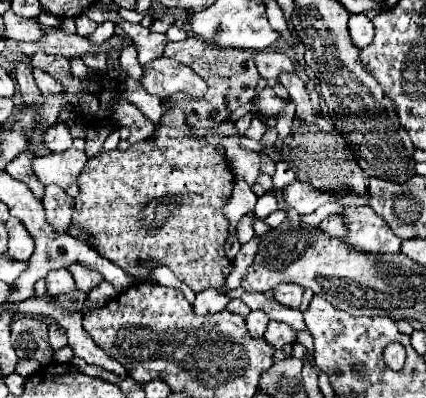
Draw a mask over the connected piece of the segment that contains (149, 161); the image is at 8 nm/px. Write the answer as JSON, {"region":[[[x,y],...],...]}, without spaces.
{"region":[[[180,108],[166,110],[160,118],[160,128],[152,138],[130,146],[126,152],[114,149],[100,152],[86,162],[86,170],[78,176],[78,196],[74,198],[72,222],[90,232],[96,250],[124,268],[132,276],[144,276],[138,262],[150,260],[154,264],[168,266],[184,284],[194,292],[216,288],[224,284],[222,268],[228,264],[224,242],[228,238],[230,222],[224,216],[222,206],[228,202],[234,190],[234,174],[228,168],[224,150],[220,152],[212,144],[200,144],[192,136]]]}

